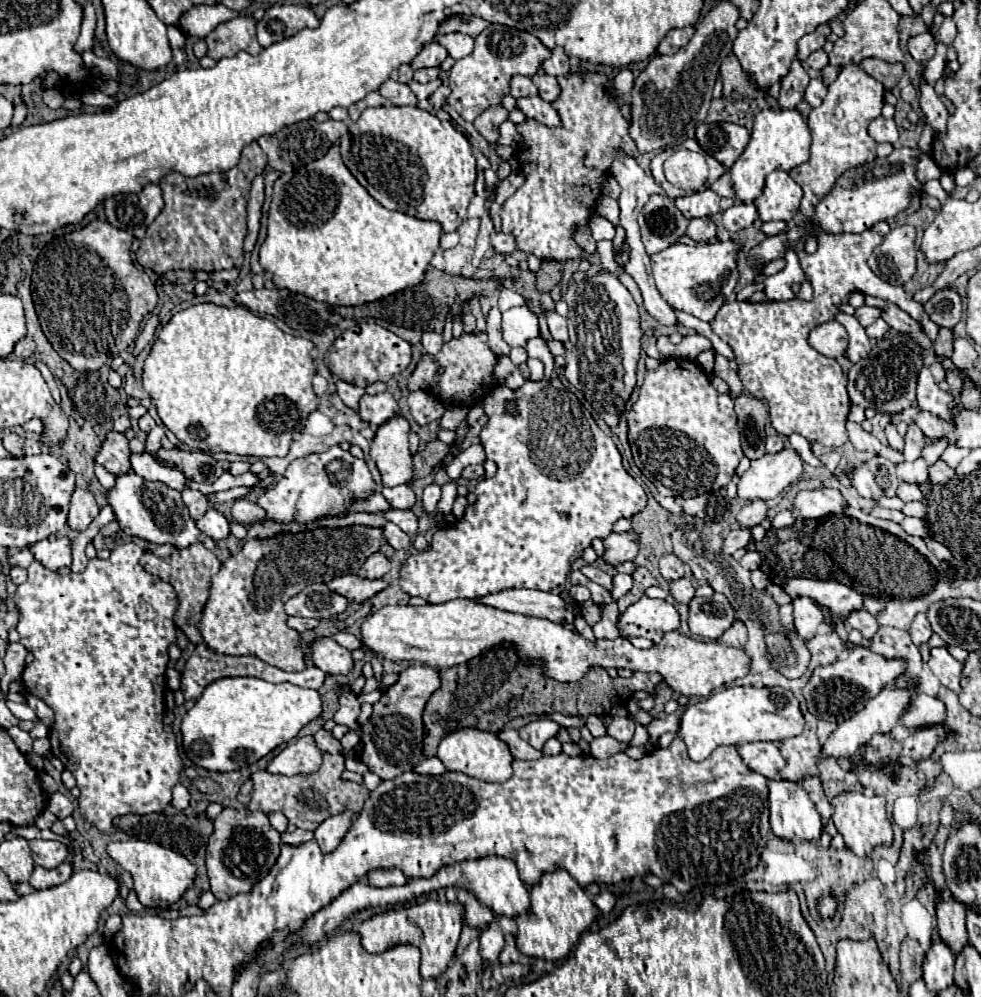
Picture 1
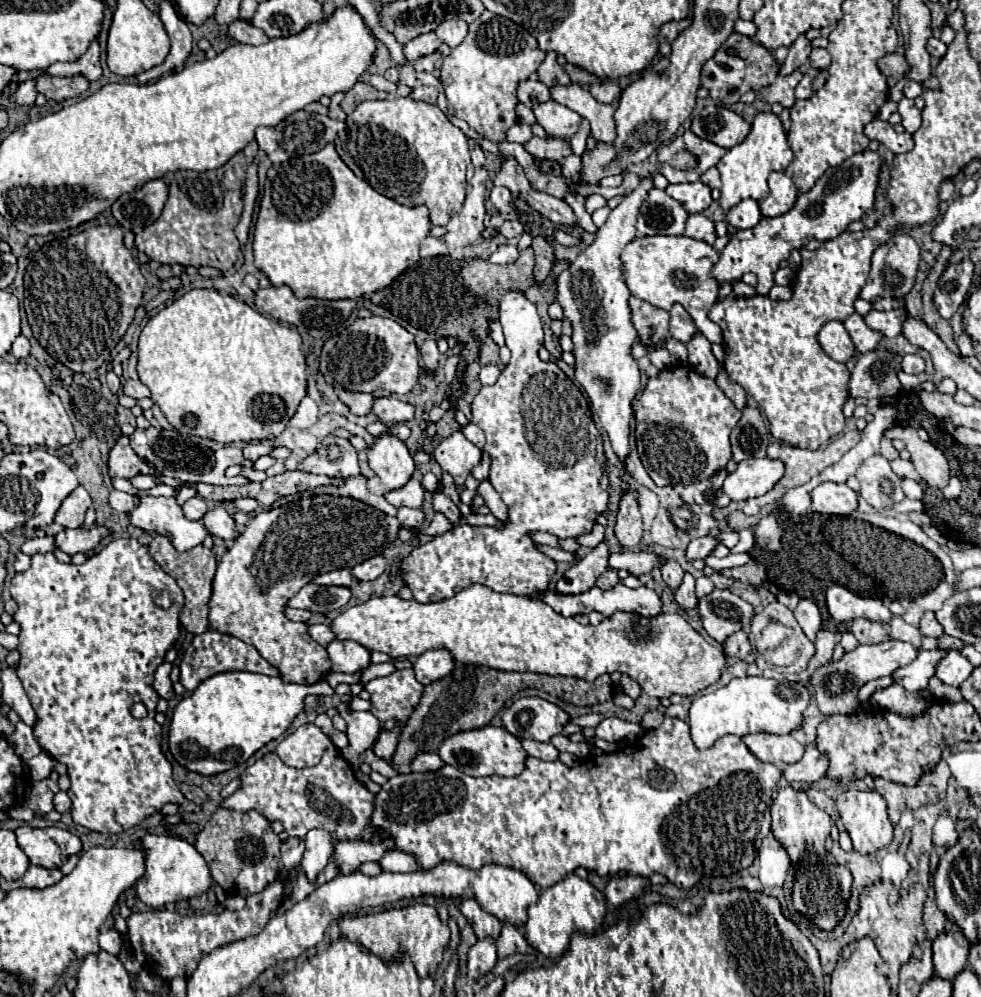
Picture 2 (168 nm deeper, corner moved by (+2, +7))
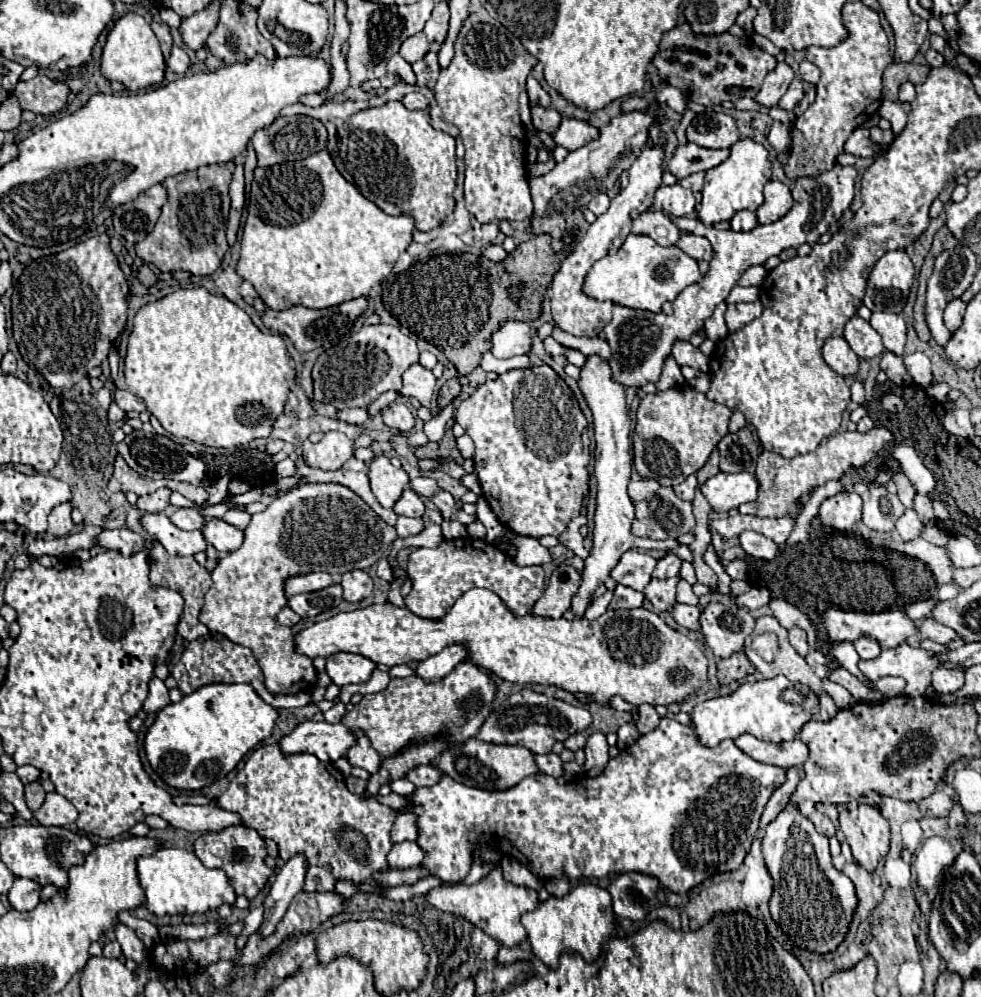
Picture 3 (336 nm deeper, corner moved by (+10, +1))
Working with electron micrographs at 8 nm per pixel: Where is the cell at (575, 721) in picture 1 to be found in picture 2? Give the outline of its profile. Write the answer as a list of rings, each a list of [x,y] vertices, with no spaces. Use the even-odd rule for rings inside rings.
[[[587,714],[587,716],[579,716],[579,718],[573,718],[571,722],[577,724],[577,726],[589,726],[589,728],[595,728],[599,722],[601,722],[601,714]]]

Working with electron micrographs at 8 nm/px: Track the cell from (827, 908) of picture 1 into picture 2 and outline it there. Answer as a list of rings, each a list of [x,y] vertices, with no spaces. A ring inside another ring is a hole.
[[[791,786],[777,790],[771,806],[771,818],[771,832],[785,846],[795,868],[795,882],[791,890],[793,908],[811,920],[819,930],[833,930],[845,916],[853,876],[845,866],[831,866],[825,862],[825,844],[833,826],[831,818],[819,810],[803,790],[795,790]]]

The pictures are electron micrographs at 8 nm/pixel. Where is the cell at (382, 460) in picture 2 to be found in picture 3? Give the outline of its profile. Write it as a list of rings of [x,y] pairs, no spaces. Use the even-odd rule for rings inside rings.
[[[375,456],[369,464],[371,490],[383,508],[393,508],[409,486],[409,476],[403,468],[395,468],[387,456]]]

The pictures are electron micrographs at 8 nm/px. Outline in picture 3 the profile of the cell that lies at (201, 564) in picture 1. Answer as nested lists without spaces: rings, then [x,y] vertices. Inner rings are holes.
[[[153,542],[149,550],[145,548],[145,552],[147,552],[147,556],[149,556],[151,582],[157,584],[157,586],[165,586],[165,588],[177,590],[177,592],[183,596],[183,600],[185,600],[185,608],[183,608],[181,620],[179,620],[179,624],[177,624],[177,632],[179,632],[185,640],[195,640],[195,638],[205,636],[209,630],[207,630],[207,626],[203,626],[203,624],[199,622],[199,612],[201,612],[201,608],[203,608],[203,596],[205,596],[205,592],[207,592],[209,586],[211,586],[211,574],[209,574],[209,572],[205,570],[205,566],[201,566],[193,556],[187,556],[187,558],[169,556],[159,542]]]

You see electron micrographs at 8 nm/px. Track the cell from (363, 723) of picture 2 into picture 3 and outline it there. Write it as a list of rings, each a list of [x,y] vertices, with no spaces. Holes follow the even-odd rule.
[[[353,730],[355,734],[355,746],[351,746],[351,750],[347,752],[347,758],[349,758],[349,764],[351,766],[359,766],[359,768],[365,768],[369,774],[375,774],[379,770],[379,764],[381,764],[381,758],[379,754],[375,752],[375,748],[371,746],[367,734],[359,734],[359,730]]]

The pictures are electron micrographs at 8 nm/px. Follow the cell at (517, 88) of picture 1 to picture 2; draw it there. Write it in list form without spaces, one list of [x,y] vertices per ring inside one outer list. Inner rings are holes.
[[[525,80],[523,84],[519,84],[519,88],[517,88],[517,98],[519,98],[525,106],[529,106],[529,108],[533,108],[533,106],[537,106],[537,104],[541,104],[541,102],[553,100],[549,88],[547,88],[543,82],[539,82],[539,80]]]

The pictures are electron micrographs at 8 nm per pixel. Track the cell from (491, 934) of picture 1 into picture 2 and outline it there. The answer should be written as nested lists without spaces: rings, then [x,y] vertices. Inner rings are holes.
[[[493,938],[481,940],[471,946],[467,956],[467,976],[471,980],[479,980],[481,976],[489,974],[497,962],[497,946]]]

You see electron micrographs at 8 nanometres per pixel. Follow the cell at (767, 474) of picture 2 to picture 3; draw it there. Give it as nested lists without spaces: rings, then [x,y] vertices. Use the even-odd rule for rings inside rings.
[[[719,472],[701,486],[703,496],[711,504],[711,508],[719,514],[729,512],[743,502],[753,502],[757,498],[757,490],[759,482],[755,474],[749,472],[739,472],[739,474]]]

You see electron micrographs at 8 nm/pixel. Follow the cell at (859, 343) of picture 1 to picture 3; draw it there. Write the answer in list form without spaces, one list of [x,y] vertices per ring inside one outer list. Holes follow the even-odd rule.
[[[853,316],[845,324],[843,338],[849,342],[851,350],[859,358],[873,358],[873,356],[879,356],[885,350],[883,344],[881,344],[881,336],[871,328],[869,322],[865,322],[859,316]]]

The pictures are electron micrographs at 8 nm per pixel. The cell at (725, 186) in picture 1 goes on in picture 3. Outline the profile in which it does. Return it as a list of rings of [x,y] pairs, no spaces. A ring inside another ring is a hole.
[[[697,172],[697,174],[691,174],[691,176],[687,176],[687,178],[683,178],[679,184],[683,186],[683,188],[689,188],[689,190],[701,190],[703,188],[703,178],[705,178],[705,172]]]

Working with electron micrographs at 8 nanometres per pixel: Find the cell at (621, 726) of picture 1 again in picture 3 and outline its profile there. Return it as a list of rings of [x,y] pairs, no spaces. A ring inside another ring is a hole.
[[[593,732],[589,738],[587,738],[587,744],[585,744],[585,756],[587,756],[587,762],[583,764],[583,772],[587,776],[597,776],[603,772],[603,768],[607,766],[609,762],[609,744],[607,744],[607,738],[603,732]]]

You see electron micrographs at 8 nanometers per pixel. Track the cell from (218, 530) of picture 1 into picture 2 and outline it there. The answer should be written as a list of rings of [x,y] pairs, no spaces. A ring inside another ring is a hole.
[[[221,504],[203,516],[203,524],[211,536],[217,536],[223,540],[235,540],[237,538],[235,520],[229,516],[229,512]]]

